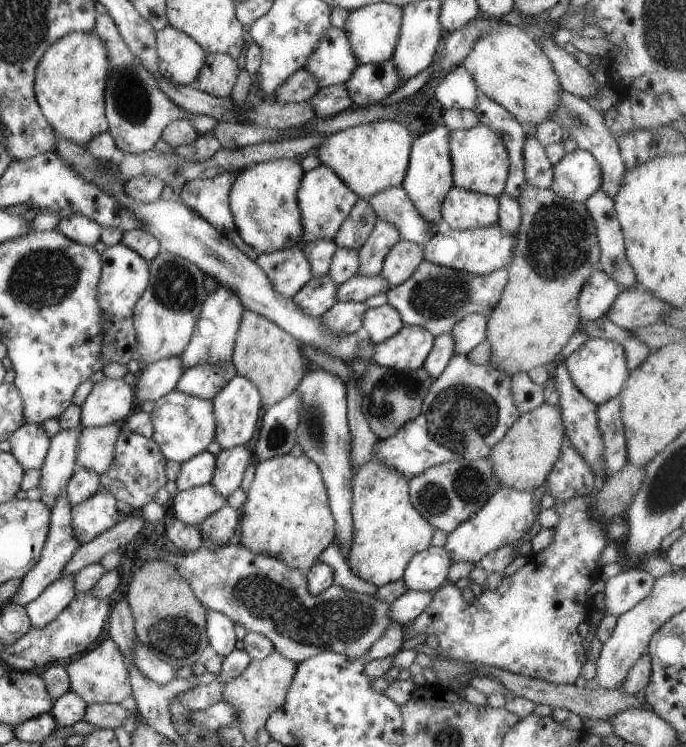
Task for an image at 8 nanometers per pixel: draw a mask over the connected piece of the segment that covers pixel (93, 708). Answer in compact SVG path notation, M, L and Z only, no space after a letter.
M92 703L86 708L84 722L92 724L96 729L112 729L124 725L128 716L137 715L134 710L126 710L119 703Z

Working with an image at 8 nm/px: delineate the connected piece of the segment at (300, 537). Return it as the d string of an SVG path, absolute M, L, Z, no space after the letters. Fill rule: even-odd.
M289 453L262 460L257 463L255 468L254 480L247 492L242 514L240 514L241 538L239 545L254 554L270 555L270 558L284 562L286 566L296 568L302 574L306 574L314 564L319 562L320 554L324 549L335 542L336 521L330 510L322 472L310 458L306 458L304 455L296 458Z

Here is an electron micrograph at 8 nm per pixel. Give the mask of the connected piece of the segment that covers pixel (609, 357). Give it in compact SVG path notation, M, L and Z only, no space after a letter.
M602 338L589 339L579 348L576 348L566 361L564 361L568 372L574 382L574 386L588 400L594 404L600 405L608 402L610 398L618 396L623 389L624 382L629 377L629 371L626 367L626 354L624 348L616 340Z

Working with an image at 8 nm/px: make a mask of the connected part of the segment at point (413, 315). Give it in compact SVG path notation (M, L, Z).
M423 260L402 284L389 288L386 294L387 303L400 313L405 325L425 328L437 337L444 332L450 332L457 322L469 314L488 317L500 302L508 277L507 268L499 268L487 275L474 276Z

